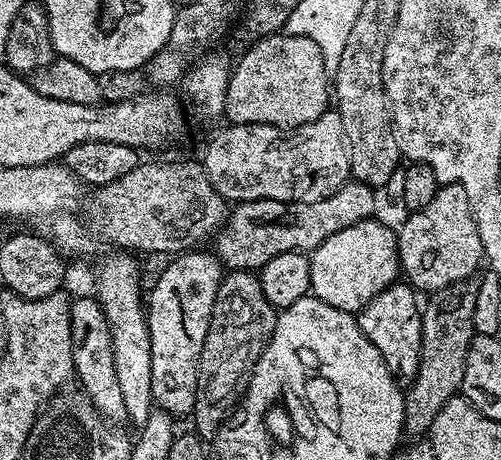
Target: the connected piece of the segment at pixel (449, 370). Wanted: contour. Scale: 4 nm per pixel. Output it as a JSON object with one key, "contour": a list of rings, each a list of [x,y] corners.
{"contour":[[[462,282],[434,292],[426,299],[429,301],[424,301],[419,370],[413,381],[404,389],[405,432],[413,435],[413,438],[424,437],[431,422],[435,422],[435,414],[439,414],[439,410],[447,406],[450,398],[460,393],[463,369],[467,366],[467,350],[475,335],[473,319],[476,297],[477,284]]]}

